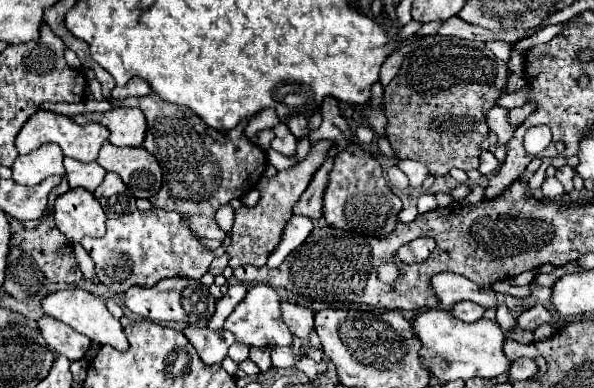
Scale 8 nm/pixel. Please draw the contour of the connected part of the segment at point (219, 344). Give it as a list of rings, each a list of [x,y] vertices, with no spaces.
[[[188,325],[184,331],[186,339],[190,339],[190,343],[194,345],[194,349],[198,351],[198,355],[202,357],[202,361],[206,365],[214,365],[214,363],[220,363],[226,353],[228,353],[228,347],[236,341],[234,335],[230,335],[230,331],[222,329],[222,331],[210,331],[210,329],[198,329],[198,327],[192,327]]]

